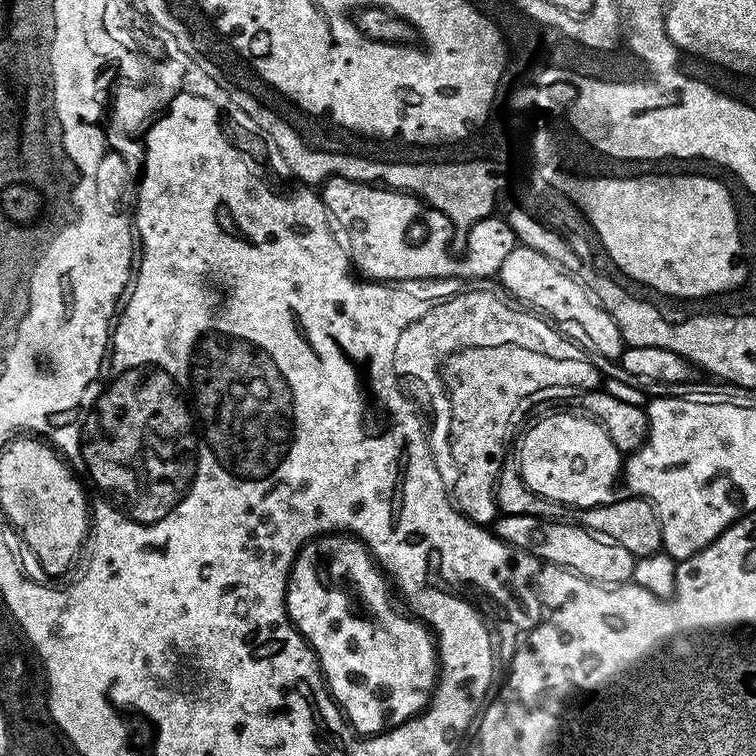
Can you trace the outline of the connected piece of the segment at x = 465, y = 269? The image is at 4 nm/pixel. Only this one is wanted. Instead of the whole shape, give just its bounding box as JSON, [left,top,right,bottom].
[324,176,518,282]

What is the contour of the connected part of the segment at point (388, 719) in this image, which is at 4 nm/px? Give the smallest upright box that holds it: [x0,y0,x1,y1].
[284,534,442,738]

